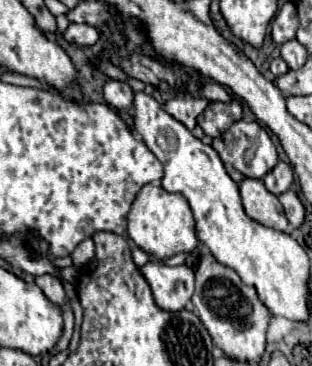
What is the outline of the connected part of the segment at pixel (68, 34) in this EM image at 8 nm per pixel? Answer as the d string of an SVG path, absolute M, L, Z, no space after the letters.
M70 23L68 29L64 31L64 39L68 43L76 43L80 47L90 47L98 41L100 37L100 31L92 25L86 25L86 23Z

